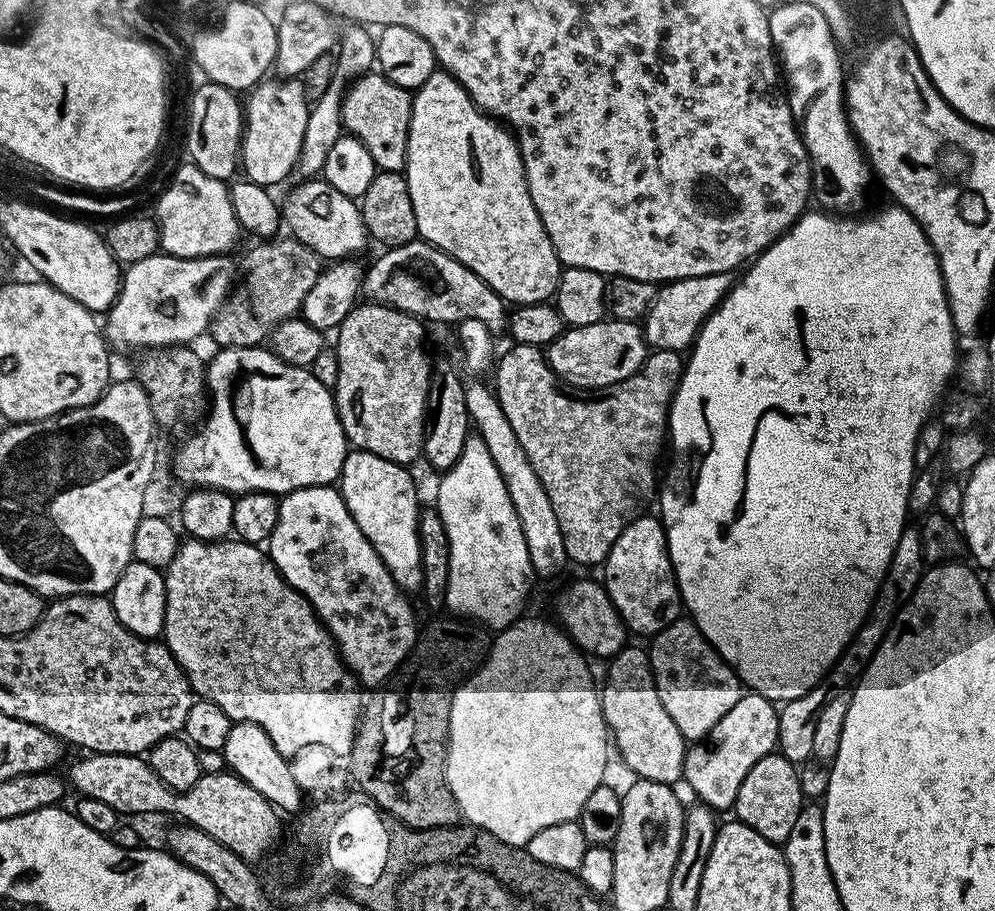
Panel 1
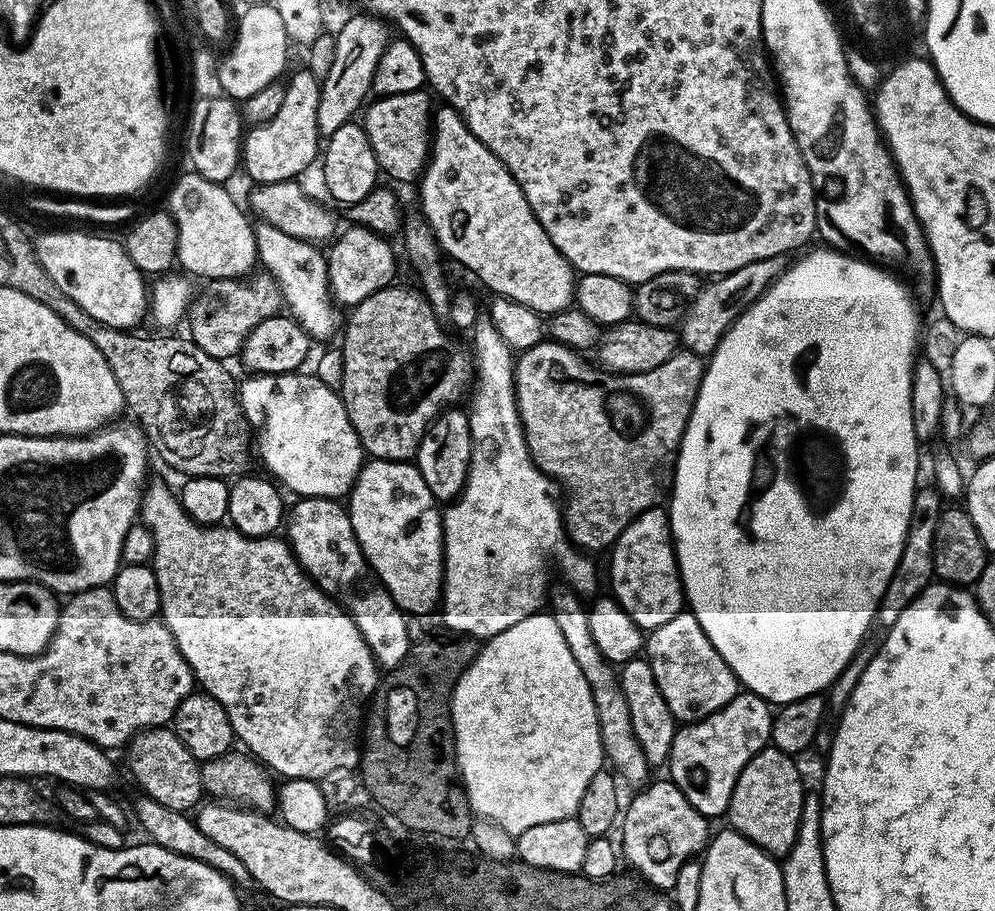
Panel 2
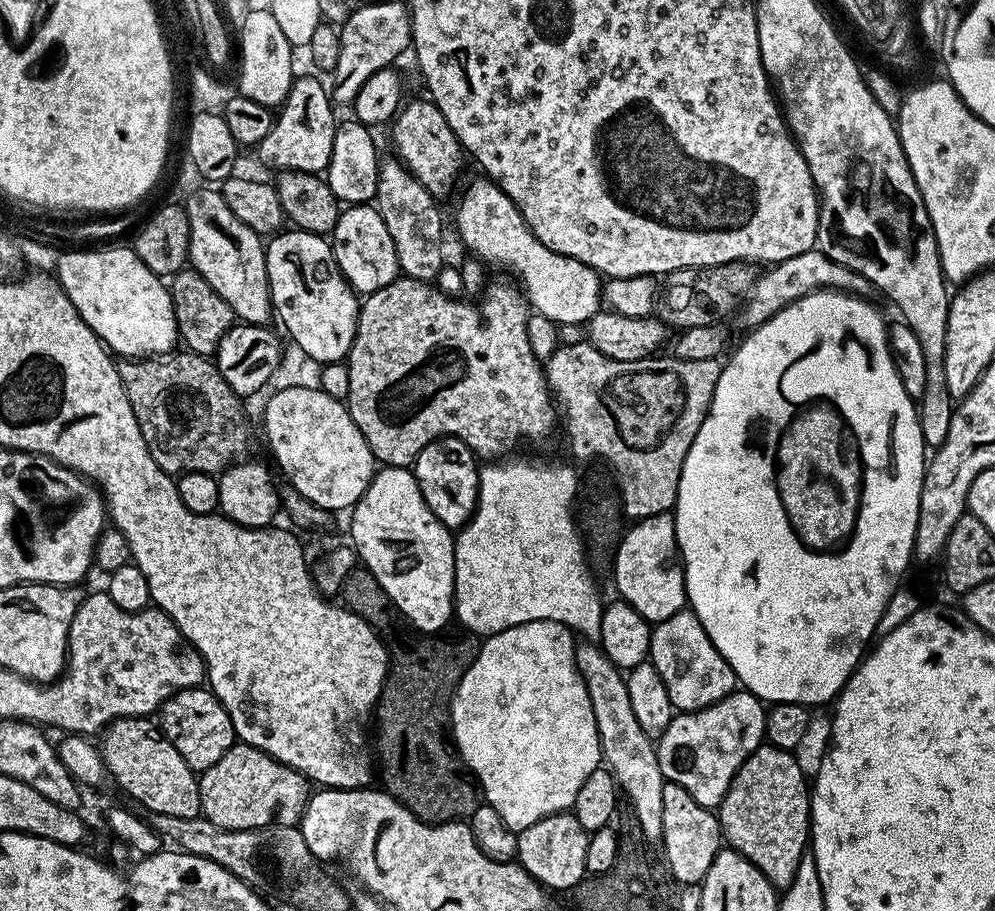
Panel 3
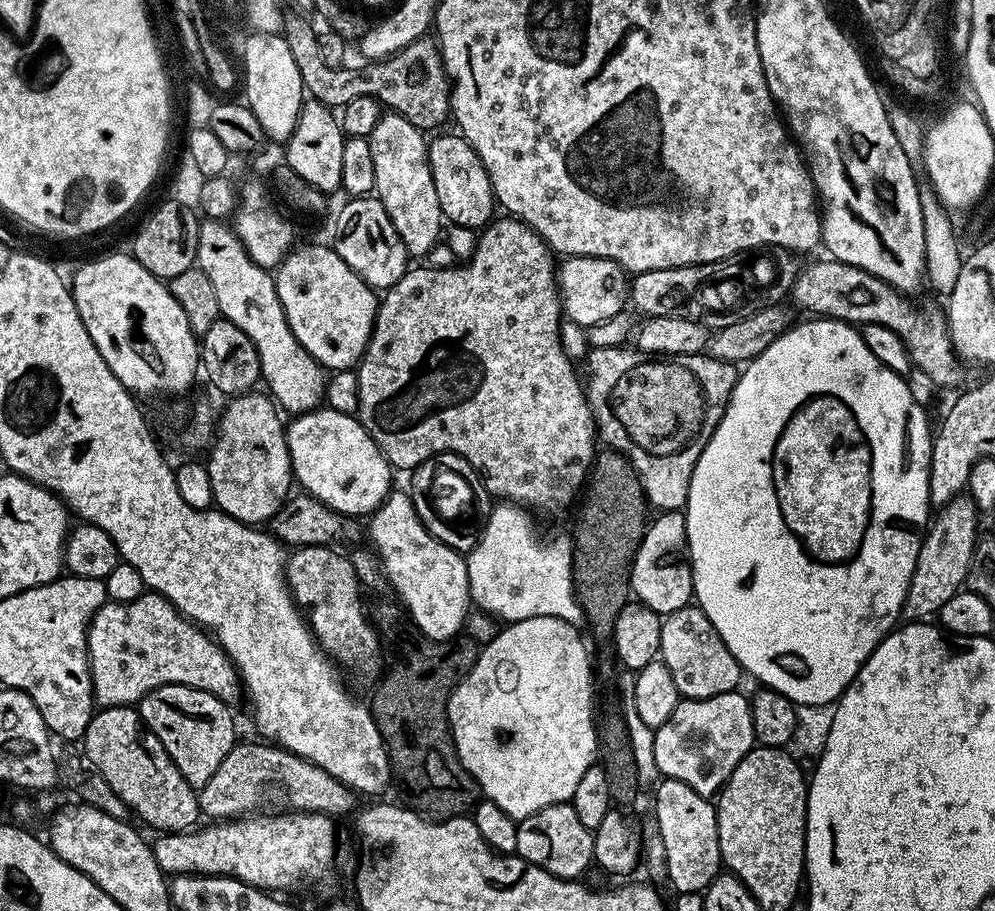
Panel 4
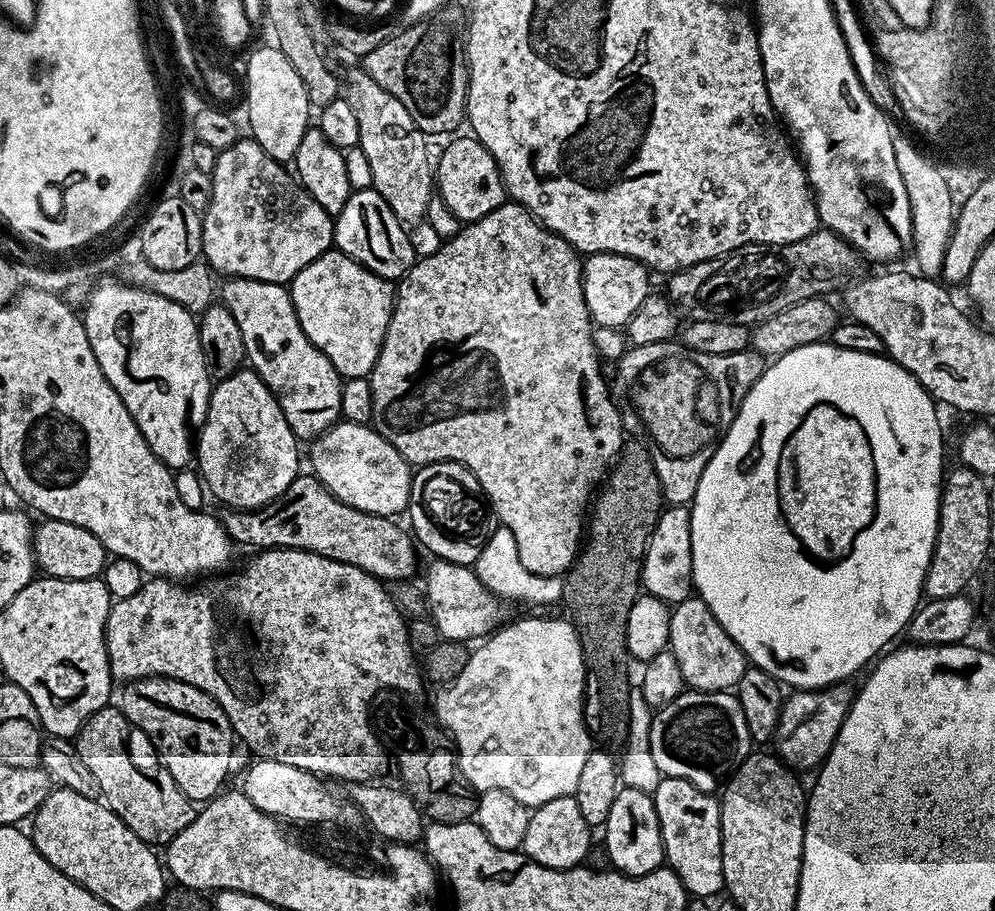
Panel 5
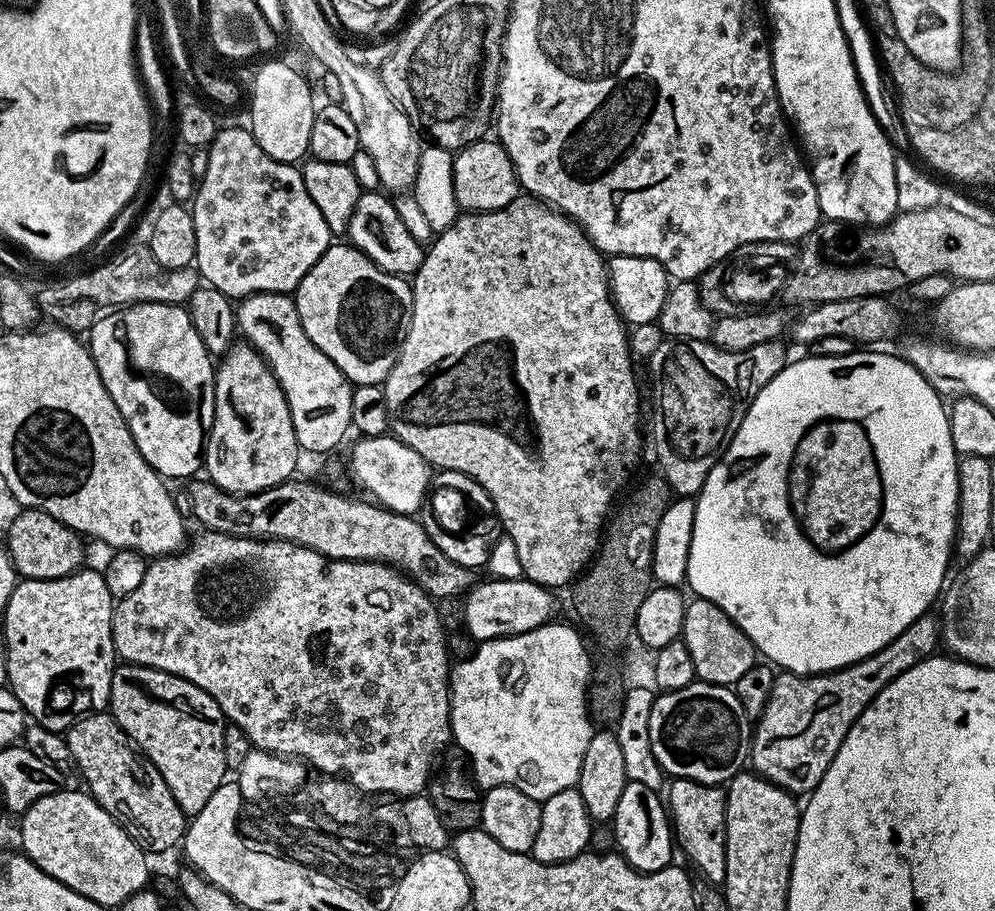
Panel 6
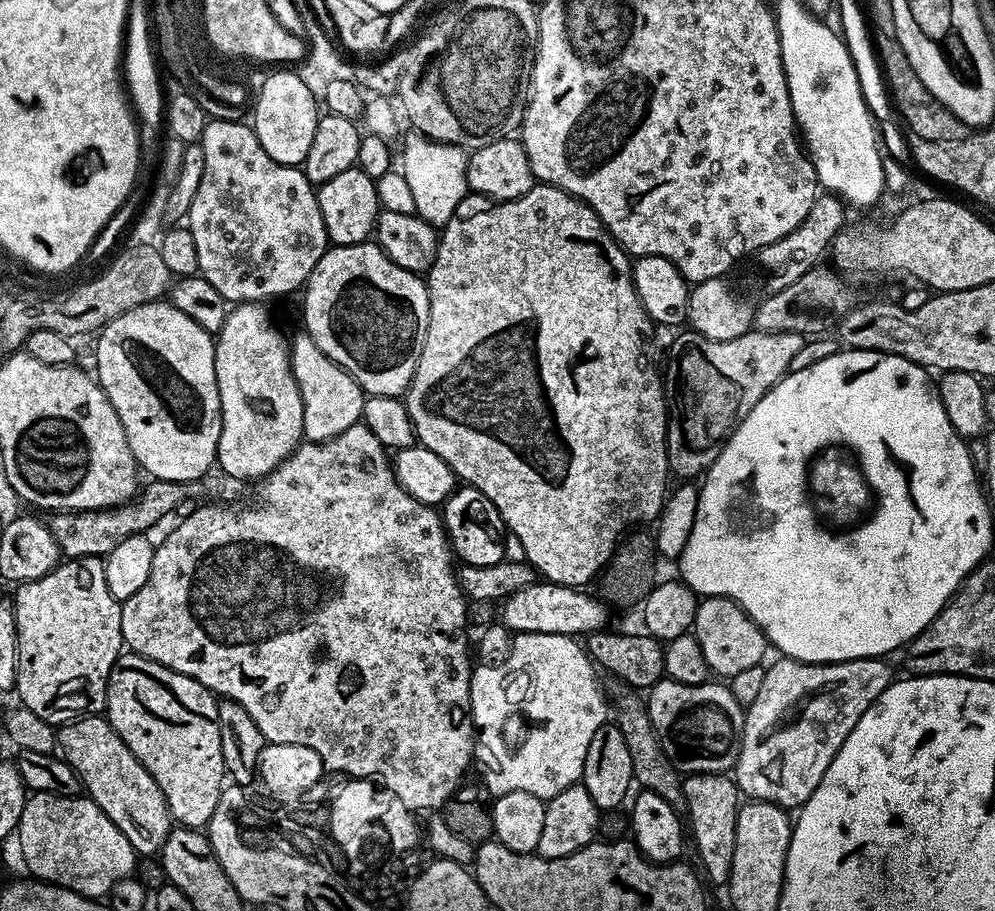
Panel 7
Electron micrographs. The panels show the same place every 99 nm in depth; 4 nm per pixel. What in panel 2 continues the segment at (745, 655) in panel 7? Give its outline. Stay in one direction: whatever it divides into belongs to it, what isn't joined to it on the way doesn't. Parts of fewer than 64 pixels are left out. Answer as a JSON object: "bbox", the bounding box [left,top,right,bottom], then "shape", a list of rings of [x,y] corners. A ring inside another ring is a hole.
{"bbox":[646,610,738,724],"shape":[[[691,610],[679,612],[666,626],[647,633],[646,659],[650,670],[654,670],[654,682],[658,682],[658,690],[662,690],[662,698],[666,698],[666,706],[670,706],[670,714],[677,722],[692,724],[722,710],[738,691],[734,670],[718,654]]]}

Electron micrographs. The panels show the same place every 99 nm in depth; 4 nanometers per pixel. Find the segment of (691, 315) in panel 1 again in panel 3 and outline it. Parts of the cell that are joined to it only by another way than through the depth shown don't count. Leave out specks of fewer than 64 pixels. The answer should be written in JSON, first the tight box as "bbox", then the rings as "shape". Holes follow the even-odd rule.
{"bbox":[743,250,870,330],"shape":[[[813,250],[794,254],[794,258],[786,258],[761,271],[756,278],[756,285],[748,293],[743,305],[745,329],[751,330],[764,324],[788,304],[792,304],[800,296],[817,290],[839,290],[851,292],[861,298],[867,297],[870,285],[865,276],[860,276],[854,270],[834,262],[825,252]],[[768,271],[768,272],[764,272]]]}

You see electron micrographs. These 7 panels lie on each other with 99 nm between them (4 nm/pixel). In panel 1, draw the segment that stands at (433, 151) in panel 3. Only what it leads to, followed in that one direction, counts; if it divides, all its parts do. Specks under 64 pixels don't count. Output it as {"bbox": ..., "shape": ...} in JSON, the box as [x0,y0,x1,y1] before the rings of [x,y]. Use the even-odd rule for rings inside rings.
{"bbox":[343,70,412,172],"shape":[[[376,70],[366,71],[353,79],[343,93],[343,127],[347,135],[358,138],[358,142],[366,146],[370,158],[374,158],[381,172],[404,171],[412,97],[409,89],[394,86]]]}

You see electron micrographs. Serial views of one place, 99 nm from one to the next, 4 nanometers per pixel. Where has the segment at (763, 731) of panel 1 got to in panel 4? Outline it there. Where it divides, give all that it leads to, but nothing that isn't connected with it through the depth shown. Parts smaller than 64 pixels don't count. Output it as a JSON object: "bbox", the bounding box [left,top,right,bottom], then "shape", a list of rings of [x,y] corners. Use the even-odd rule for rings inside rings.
{"bbox":[654,690,756,798],"shape":[[[737,690],[718,694],[714,698],[702,698],[701,700],[681,699],[680,705],[662,722],[660,728],[655,729],[654,738],[654,762],[657,773],[669,780],[681,780],[686,782],[698,794],[709,798],[715,797],[724,787],[734,766],[742,762],[742,758],[754,746],[756,735],[754,734],[754,722],[752,721],[752,706],[747,695]]]}

